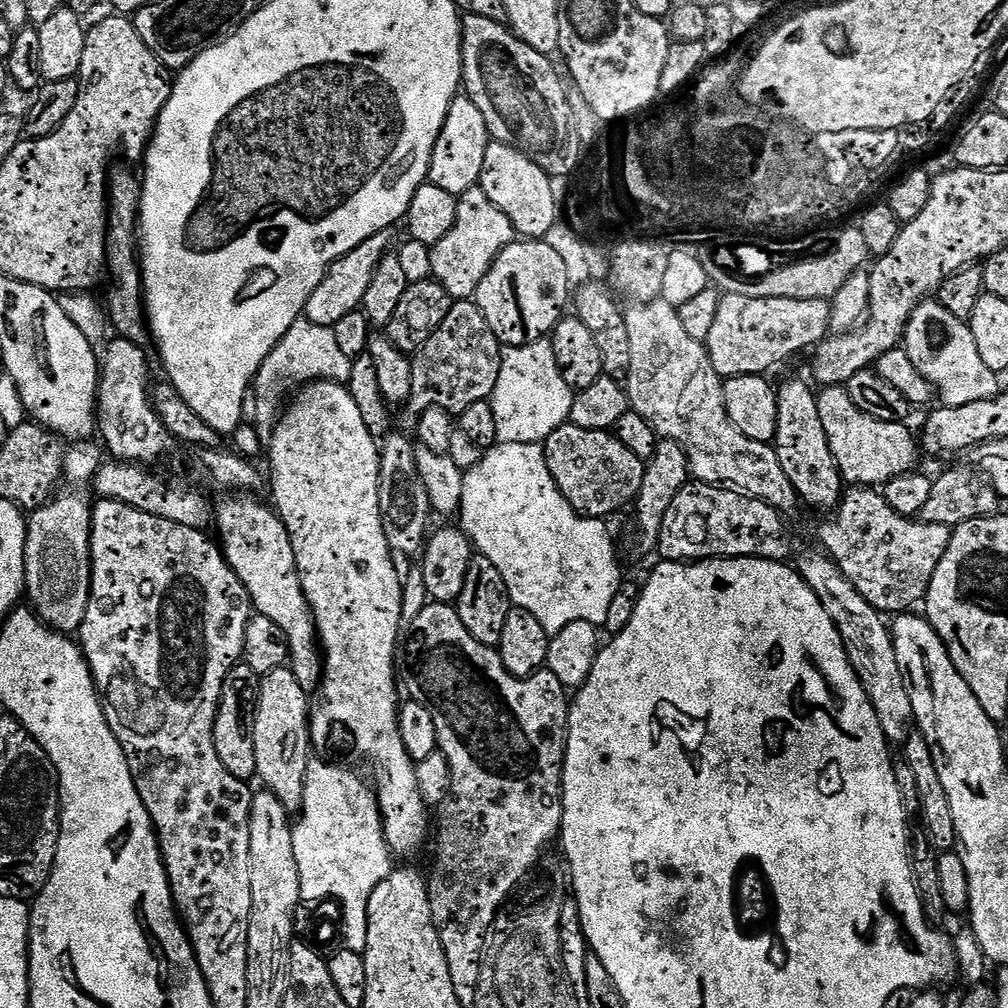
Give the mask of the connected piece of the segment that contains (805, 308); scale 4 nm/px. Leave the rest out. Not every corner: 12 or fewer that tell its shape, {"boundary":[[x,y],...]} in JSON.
{"boundary":[[721,295],[721,378],[768,374],[830,332],[827,300]]}

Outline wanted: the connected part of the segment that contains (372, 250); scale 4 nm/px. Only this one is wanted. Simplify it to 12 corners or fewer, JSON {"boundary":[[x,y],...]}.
{"boundary":[[388,230],[333,262],[303,319],[331,329],[364,303]]}

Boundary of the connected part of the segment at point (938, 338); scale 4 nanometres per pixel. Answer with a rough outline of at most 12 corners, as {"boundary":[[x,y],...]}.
{"boundary":[[929,298],[902,344],[945,407],[1001,393],[967,321]]}

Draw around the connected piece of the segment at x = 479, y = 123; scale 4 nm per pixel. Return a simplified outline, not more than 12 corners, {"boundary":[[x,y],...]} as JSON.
{"boundary":[[466,94],[450,102],[427,183],[458,198],[477,187],[489,143]]}

